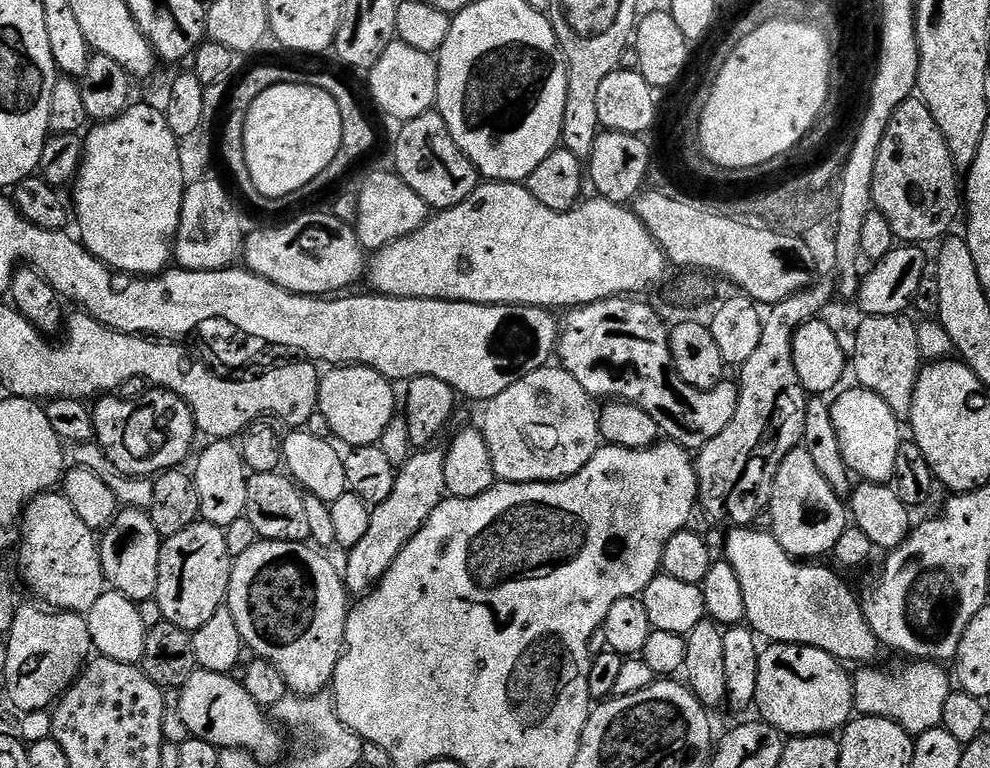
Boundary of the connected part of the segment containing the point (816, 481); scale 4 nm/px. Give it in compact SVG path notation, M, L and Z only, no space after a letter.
M797 446L794 450L790 450L790 454L786 454L786 458L782 458L782 466L778 466L778 474L774 478L767 515L772 516L770 525L772 535L776 537L782 550L786 550L793 558L827 557L838 542L838 538L842 538L842 534L850 526L850 512L845 501L838 494L834 494L834 490L830 490L830 482L822 478L816 463L810 459L810 454L806 454L803 446Z

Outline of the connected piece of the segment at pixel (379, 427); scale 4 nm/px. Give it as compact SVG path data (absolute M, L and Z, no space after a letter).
M336 366L321 375L318 410L326 414L333 437L341 445L348 444L349 449L379 445L386 426L390 426L393 416L398 412L398 392L396 396L392 388L395 388L393 381L372 368Z

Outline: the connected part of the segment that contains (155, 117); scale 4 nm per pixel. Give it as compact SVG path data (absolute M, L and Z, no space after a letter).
M136 102L129 106L118 118L97 123L95 127L83 137L83 141L84 160L80 163L80 171L76 173L74 181L76 193L70 196L70 200L74 205L74 224L80 227L78 236L84 247L87 248L91 256L96 256L103 264L107 264L109 268L117 272L127 272L134 276L150 277L165 271L174 256L174 245L176 243L176 235L178 234L178 222L182 214L182 202L184 201L184 189L186 187L186 179L183 174L181 162L181 145L178 143L178 137L170 130L167 115L158 110L154 110L150 106L146 106L143 102Z

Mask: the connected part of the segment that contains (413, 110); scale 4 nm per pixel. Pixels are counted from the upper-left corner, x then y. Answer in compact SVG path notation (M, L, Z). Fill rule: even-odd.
M399 38L392 41L386 50L382 50L382 58L374 62L372 68L367 69L368 92L372 95L372 100L388 116L393 116L396 122L413 120L422 114L433 111L436 103L436 87L438 86L438 70L436 69L437 57L431 52L414 50L414 46L406 46Z

